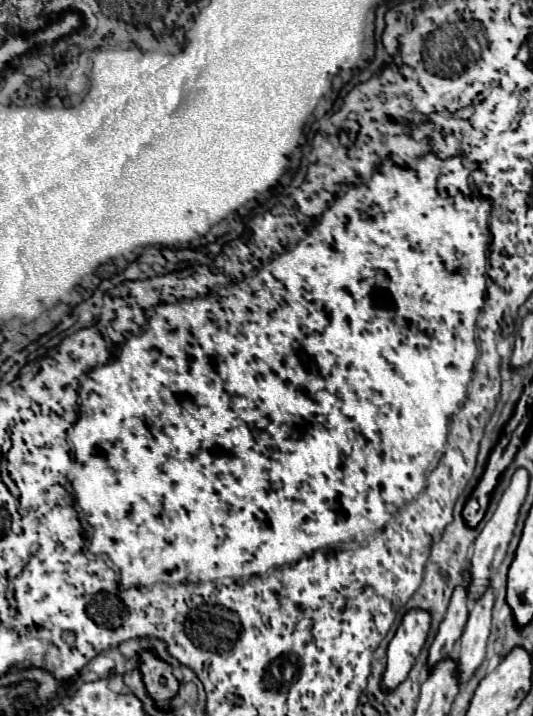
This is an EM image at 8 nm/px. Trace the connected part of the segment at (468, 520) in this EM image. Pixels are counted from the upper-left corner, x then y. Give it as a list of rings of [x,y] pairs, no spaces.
[[[471,497],[462,511],[462,517],[468,527],[476,528],[483,520],[484,515],[488,512],[488,510],[489,508],[486,508],[486,511],[485,508],[482,509],[478,500]]]

